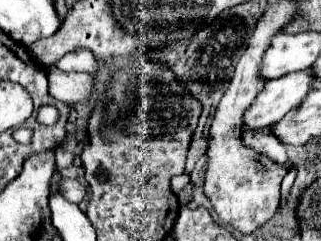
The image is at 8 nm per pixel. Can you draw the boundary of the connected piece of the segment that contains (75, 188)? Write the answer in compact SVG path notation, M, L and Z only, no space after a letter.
M60 177L58 181L58 191L60 195L64 195L70 203L80 203L86 195L86 189L82 183L78 183L76 179L66 179L66 177Z

